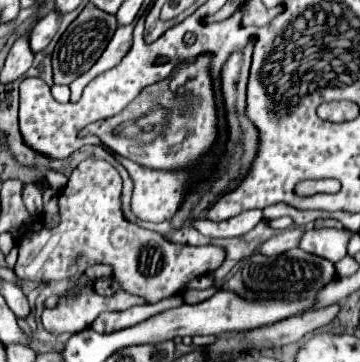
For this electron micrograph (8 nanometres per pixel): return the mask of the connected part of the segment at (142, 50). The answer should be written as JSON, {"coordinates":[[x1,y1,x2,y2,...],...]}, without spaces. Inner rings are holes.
{"coordinates":[[142,16,135,24,133,46,131,46,129,54,123,58,123,62,119,66,115,66,113,70,107,70,107,72,99,74,97,78,93,78,85,86,79,102,61,104,51,96,49,86,41,78,25,78,19,86,19,92,21,92,19,126,21,126,21,134,23,134,25,142,31,148,39,150,41,154,47,154,51,158,65,158,65,156,73,154,75,150,79,150,87,143,84,139,79,139,79,133,84,132,84,129,91,122,117,116,121,110,127,108,127,104,131,104,139,96,139,92,145,86,159,82,161,76,171,76,171,70,175,66,169,64,169,62,173,62,173,60,169,60,169,56,165,56,167,58,165,64,155,64,155,60,159,58,159,50,157,50,157,44,147,44,145,42,144,30,145,17],[159,68,161,68,161,76,153,76,153,70,159,70]]}

